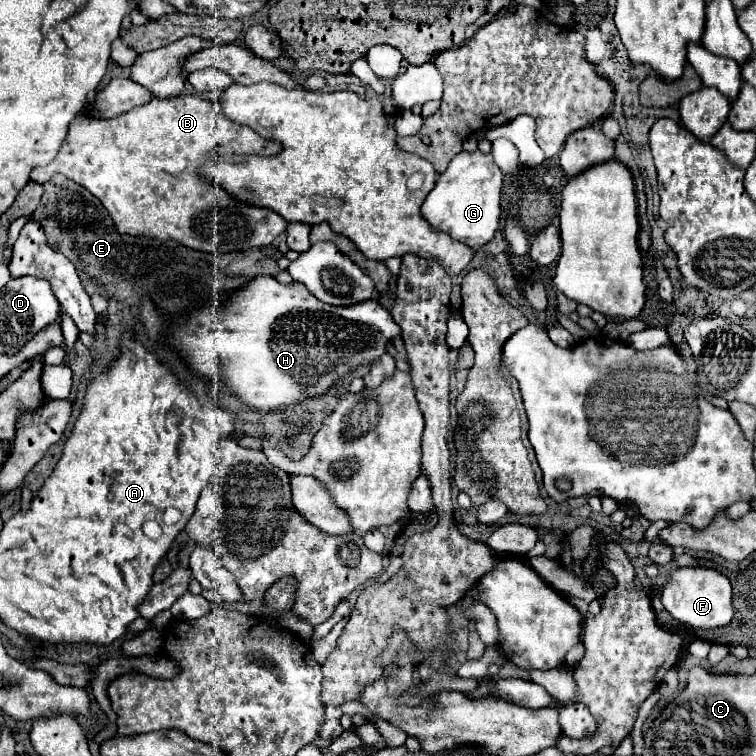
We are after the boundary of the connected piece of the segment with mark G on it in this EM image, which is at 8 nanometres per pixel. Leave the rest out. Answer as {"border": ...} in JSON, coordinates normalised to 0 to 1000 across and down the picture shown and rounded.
{"border":[[[611,200],[606,202],[593,224],[579,234],[577,247],[566,255],[563,266],[558,269],[561,290],[593,308],[598,316],[611,319],[624,329],[635,329],[643,324],[661,295],[661,250],[664,250],[664,226],[651,213],[651,205],[638,200]]]}

